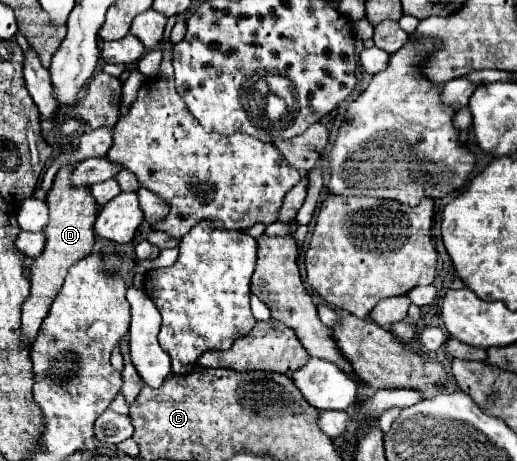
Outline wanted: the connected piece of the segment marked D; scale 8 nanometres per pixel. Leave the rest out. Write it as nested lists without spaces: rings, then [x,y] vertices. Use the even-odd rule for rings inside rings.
[[[64,165],[56,173],[54,185],[48,191],[48,207],[50,207],[50,225],[44,229],[46,235],[46,249],[44,253],[32,261],[30,267],[30,279],[32,279],[32,295],[22,307],[22,333],[32,343],[44,317],[50,311],[52,301],[56,299],[60,287],[64,285],[68,267],[76,261],[84,259],[92,253],[94,247],[94,221],[98,217],[98,205],[90,193],[90,187],[76,187],[70,183],[74,165]]]

